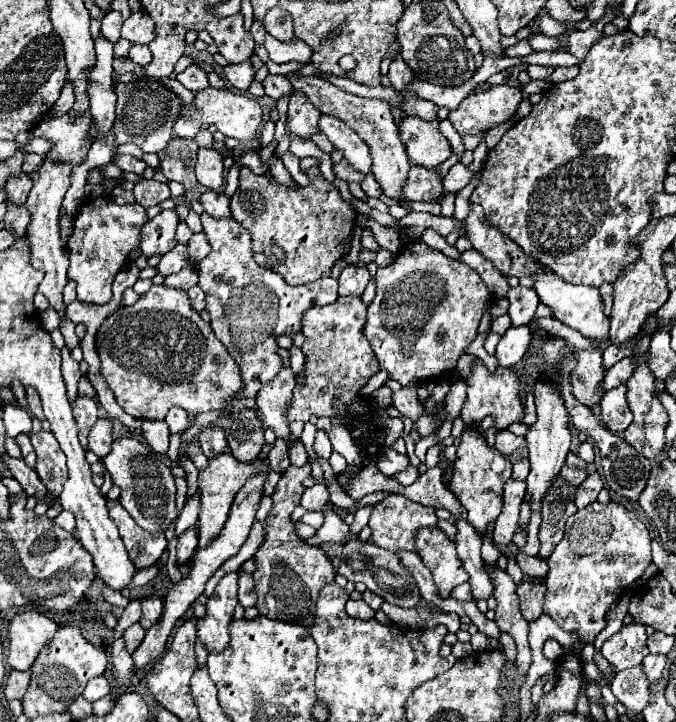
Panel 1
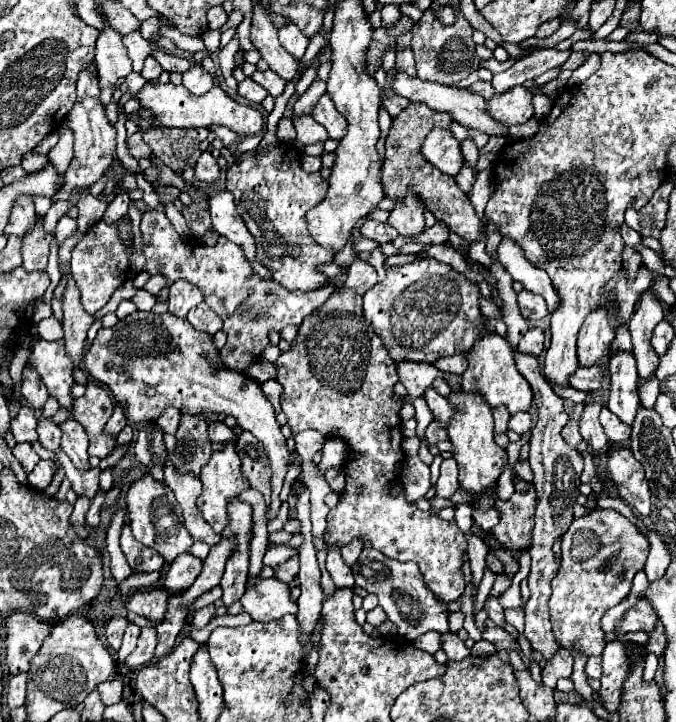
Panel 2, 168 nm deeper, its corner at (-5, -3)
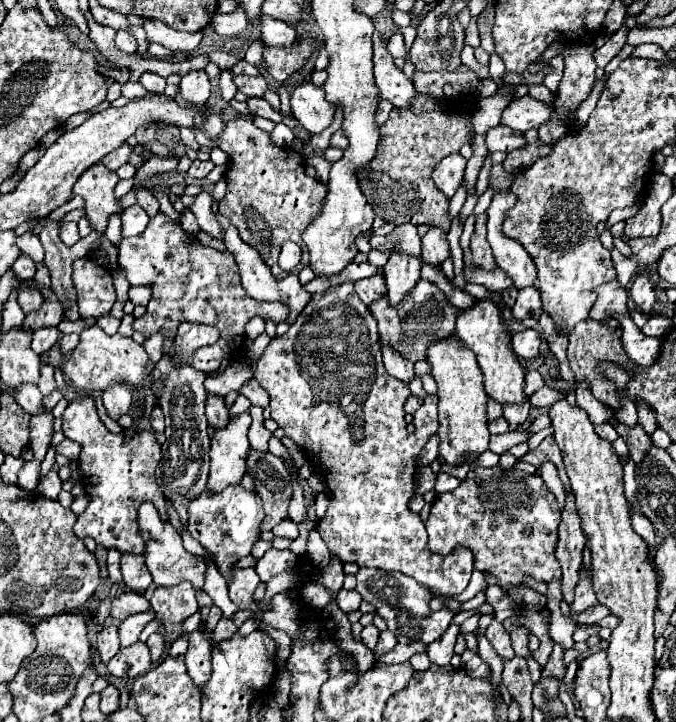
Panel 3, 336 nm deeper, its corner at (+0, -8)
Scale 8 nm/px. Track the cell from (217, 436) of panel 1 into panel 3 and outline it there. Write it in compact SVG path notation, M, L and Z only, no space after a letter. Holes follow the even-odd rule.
M207 394L207 420L209 420L209 426L215 430L223 428L229 422L229 410L225 408L221 396Z

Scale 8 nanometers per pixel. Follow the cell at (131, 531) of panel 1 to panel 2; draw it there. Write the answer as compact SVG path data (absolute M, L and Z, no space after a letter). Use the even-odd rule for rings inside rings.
M130 527L122 529L120 547L122 547L122 551L126 555L126 561L130 563L134 573L160 571L162 565L164 565L164 559L160 559L154 551L148 551L148 547L142 547L142 543L136 543Z

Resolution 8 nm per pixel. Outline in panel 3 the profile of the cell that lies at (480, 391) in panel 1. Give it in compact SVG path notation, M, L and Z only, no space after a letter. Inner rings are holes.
M479 300L473 308L465 310L463 314L457 316L457 330L455 336L463 344L463 348L469 348L477 364L485 376L485 392L491 400L501 402L501 404L517 404L521 406L527 400L525 394L525 372L519 366L519 362L513 356L513 350L509 346L509 336L505 332L503 316L499 306L493 300Z

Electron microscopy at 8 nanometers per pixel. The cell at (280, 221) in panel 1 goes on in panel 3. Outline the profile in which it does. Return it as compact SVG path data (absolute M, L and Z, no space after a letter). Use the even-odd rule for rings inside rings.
M249 118L229 120L223 134L217 138L217 144L231 158L227 170L227 194L219 202L219 212L229 214L243 242L251 244L259 252L261 260L271 266L275 278L287 276L287 272L283 272L277 264L277 256L285 240L299 244L303 250L303 258L295 268L295 274L309 266L309 252L303 246L301 234L319 212L327 194L325 184L305 176L305 160L299 152L275 146L271 142L271 134L257 128Z

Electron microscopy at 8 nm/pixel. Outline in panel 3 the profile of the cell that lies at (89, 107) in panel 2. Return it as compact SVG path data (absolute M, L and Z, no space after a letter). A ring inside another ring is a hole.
M99 162L87 168L73 186L73 194L81 194L85 198L85 214L97 232L105 232L107 218L113 212L123 212L113 194L117 180L117 174Z

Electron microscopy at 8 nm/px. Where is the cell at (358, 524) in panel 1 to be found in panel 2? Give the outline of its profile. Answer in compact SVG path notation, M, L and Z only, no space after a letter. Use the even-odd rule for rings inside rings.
M354 539L346 547L342 547L342 557L344 557L344 561L346 561L348 567L352 567L356 563L360 551L362 551L362 539Z

